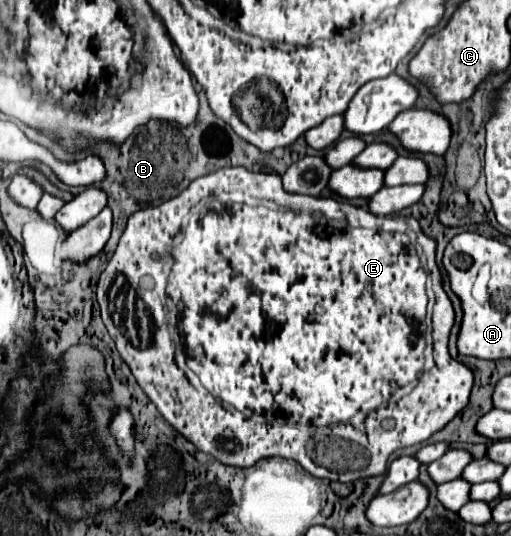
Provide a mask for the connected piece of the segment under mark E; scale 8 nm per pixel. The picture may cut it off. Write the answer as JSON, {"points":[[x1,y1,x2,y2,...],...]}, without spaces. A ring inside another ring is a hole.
{"points":[[222,167,222,169,218,169,218,171,214,171,214,173,210,173,210,175,204,175,204,177,198,177,198,179,196,179,196,181,192,181,192,183,190,183,190,185,188,185,188,187,186,187,186,189,184,189,184,191,180,191,180,195,176,195,176,197,172,197,172,199,168,199,168,201,164,201,164,203,160,203,160,205,148,205,148,207,144,207,144,209,138,209,138,211,134,211,134,213,132,213,132,215,130,215,130,217,128,217,128,221,126,221,126,227,124,227,124,233,122,233,122,235,120,235,120,241,118,241,118,247,116,247,116,251,114,251,114,255,112,255,112,259,110,259,110,261,108,261,108,265,106,265,106,269,104,269,104,271,102,271,102,275,100,275,100,281,98,281,98,291,96,291,96,295,98,295,98,305,100,305,100,309,102,309,102,319,104,319,104,325,106,325,106,329,108,329,108,333,110,333,110,337,112,337,112,341,114,341,114,343,116,343,116,349,118,349,118,353,120,353,120,357,122,357,122,359,124,359,124,363,126,363,126,365,128,365,128,367,130,367,130,371,132,371,132,375,134,375,134,377,136,377,136,381,138,381,138,385,140,385,140,387,142,387,142,391,144,391,144,393,146,393,146,395,148,395,148,399,150,399,150,401,152,401,152,403,154,403,154,405,156,405,156,409,158,409,158,411,160,411,160,413,162,413,162,415,164,415,164,419,166,419,166,421,168,421,168,423,170,423,170,425,172,425,172,427,174,427,174,429,176,429,176,431,178,431,178,433,180,433,180,435,184,435,184,437,186,437,186,439,188,439,188,441,190,441,190,443,192,443,192,445,196,445,196,449,202,449,202,451,204,451,204,453,208,453,208,455,212,455,212,457,216,457,216,459,218,459,218,461,222,461,222,463,226,463,226,465,232,465,232,467,252,467,252,465,254,465,254,463,256,463,256,461,260,461,260,459,264,459,264,457,272,457,272,455,280,455,280,457,286,457,286,459,294,459,294,461,298,461,298,463,300,463,300,465,302,465,302,467,304,467,304,469,306,469,306,471,308,471,308,473,310,473,310,475,314,475,314,477,320,477,320,479,330,479,330,481,338,481,338,483,352,483,352,481,358,481,358,479,366,479,366,477,374,477,374,475,384,475,384,473,386,473,386,469,388,469,388,459,390,459,390,455,392,455,392,453,394,453,394,451,396,451,396,449,402,449,402,447,410,447,410,445,416,445,416,443,422,443,422,441,426,441,426,439,430,439,430,437,432,437,432,435,434,435,434,433,438,433,438,431,440,431,440,429,444,429,444,425,446,425,446,423,448,423,448,421,452,421,452,417,456,417,456,413,460,413,460,409,464,409,464,405,468,405,468,397,470,397,470,391,472,391,472,371,470,371,470,369,468,369,468,367,466,367,466,365,464,365,464,363,460,363,460,361,454,361,454,359,452,359,452,357,450,357,450,353,448,353,448,339,450,339,450,329,452,329,452,327,454,327,454,317,456,317,456,313,454,313,454,307,452,307,452,303,450,303,450,299,448,299,448,295,446,295,446,291,444,291,444,283,442,283,442,274,441,274,441,272,440,272,440,269,439,269,439,267,438,267,438,266,437,266,437,264,436,264,436,260,435,260,435,255,436,255,436,241,432,241,432,237,426,237,426,233,422,233,422,229,421,229,421,227,420,227,420,223,419,223,419,221,418,221,418,220,417,220,417,219,415,219,415,218,409,218,409,219,408,219,408,221,409,221,409,224,410,224,410,226,411,226,411,227,416,227,416,228,415,228,415,229,416,229,416,233,418,233,418,243,420,243,420,245,422,245,422,248,423,248,423,250,424,250,424,254,425,254,425,261,426,261,426,269,428,269,428,271,429,271,429,273,430,273,430,275,431,275,431,279,432,279,432,280,431,280,431,286,432,286,432,290,433,290,433,292,434,292,434,293,436,293,436,305,434,305,434,315,432,315,432,325,434,325,434,333,432,333,432,337,434,337,434,359,436,359,436,365,434,365,434,367,433,367,433,368,432,368,432,369,430,369,430,371,425,371,425,370,424,370,424,362,425,362,425,358,424,358,424,349,425,349,425,347,426,347,426,345,432,345,432,337,431,337,431,328,430,328,430,327,429,327,429,326,427,326,427,325,425,325,425,324,424,324,424,323,422,323,422,319,424,319,424,317,426,317,426,305,428,305,428,295,426,295,426,279,428,279,428,271,426,271,426,269,424,269,424,267,422,267,422,265,420,265,420,259,418,259,418,255,410,255,410,253,408,253,408,247,406,247,406,245,404,245,404,243,402,243,402,237,400,237,400,235,398,235,398,233,390,233,390,231,382,231,382,229,386,229,386,225,388,225,388,217,382,217,382,215,374,215,374,213,370,213,370,211,368,211,368,209,364,209,364,207,354,207,354,205,346,205,346,203,336,203,336,201,334,201,334,199,324,199,324,197,308,197,308,195,294,195,294,193,286,193,286,191,284,191,284,189,282,189,282,179,280,179,280,175,278,175,278,173,250,173,250,171,248,171,248,169,246,169,246,167],[322,213,326,213,326,215,328,215,328,217,334,217,334,219,344,219,344,217,346,217,346,219,348,219,348,223,350,223,350,225,368,225,368,229,366,229,366,227,350,227,350,225,344,225,344,221,328,221,328,217,324,217,324,215,322,215],[184,217,188,217,188,223,186,223,186,227,184,227,184,237,182,237,182,245,178,245,178,243,176,243,176,245,174,245,174,249,170,249,170,251,176,251,176,253,172,253,172,263,170,263,170,271,168,271,168,277,166,277,166,297,168,297,168,301,166,301,166,305,168,305,168,309,170,309,170,311,172,311,172,313,176,313,176,329,178,329,178,335,180,335,180,339,182,339,182,345,180,345,180,347,182,347,182,353,184,353,184,355,186,355,186,359,188,359,188,361,192,361,192,363,186,363,186,367,188,367,188,369,190,369,190,371,192,371,192,373,188,373,188,371,186,371,186,369,184,369,184,367,178,367,178,363,176,363,176,347,172,347,172,345,174,345,174,343,172,343,172,337,170,337,170,333,160,333,160,337,152,337,152,331,154,331,154,329,152,329,152,321,150,321,150,311,144,311,144,305,148,305,148,301,146,301,146,299,144,299,144,293,136,293,136,291,134,291,134,279,140,279,140,275,142,275,142,271,138,271,138,273,134,273,134,259,136,259,136,261,140,261,140,263,148,263,148,261,150,261,150,257,156,257,156,259,158,259,158,257,162,257,162,255,164,255,164,253,168,253,168,243,162,243,162,237,166,237,166,241,168,241,168,239,170,239,170,237,174,237,174,235,176,235,176,233,178,233,178,231,180,231,180,225,182,225,182,221,184,221],[356,413,360,413,360,417,366,417,366,423,362,423,362,427,356,427,356,425,352,425,352,423,350,423,350,421,348,421,348,417,352,417,352,419,354,419,354,415,356,415],[384,419,394,419,394,421,396,421,396,425,394,425,394,429,392,429,392,431,386,431,386,429,382,429,382,425,380,425,380,423,382,423,382,421,384,421],[354,427,356,427,356,429,358,429,358,431,360,431,360,429,364,429,364,431,360,431,360,435,358,435,358,441,360,441,360,445,362,445,362,447,364,447,364,449,360,449,360,447,358,447,358,445,356,445,356,441,352,441,352,435,356,435,356,431,354,431,354,433,352,433,352,429,354,429]]}

